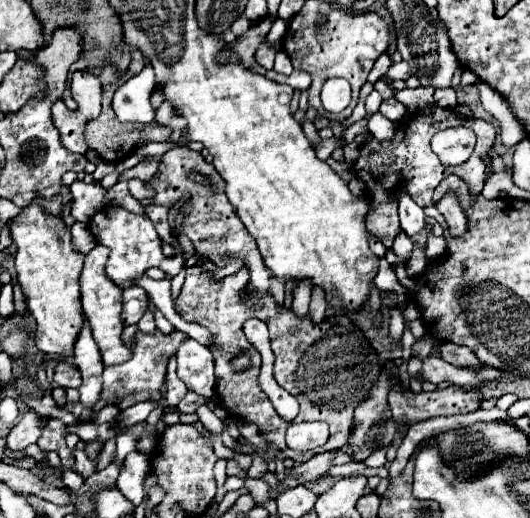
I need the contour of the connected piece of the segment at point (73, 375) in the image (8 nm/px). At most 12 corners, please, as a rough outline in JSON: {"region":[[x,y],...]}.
{"region":[[70,361],[58,363],[54,383],[78,389],[82,385],[78,369]]}

